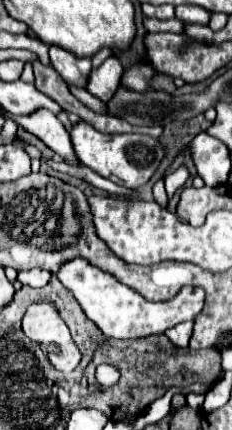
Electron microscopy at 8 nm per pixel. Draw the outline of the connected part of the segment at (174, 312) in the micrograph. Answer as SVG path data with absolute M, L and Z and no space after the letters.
M83 257L65 261L63 267L57 271L57 279L75 295L85 315L101 329L101 333L111 339L137 339L137 337L161 335L183 321L193 321L195 315L199 315L199 311L203 309L205 301L205 291L193 286L184 286L175 295L175 299L157 301L157 303L147 301L145 297L135 293L135 289L127 287L111 273L91 265Z

